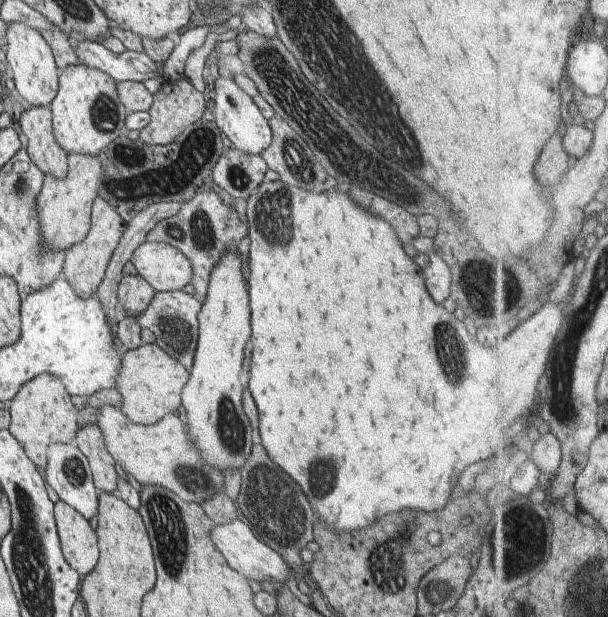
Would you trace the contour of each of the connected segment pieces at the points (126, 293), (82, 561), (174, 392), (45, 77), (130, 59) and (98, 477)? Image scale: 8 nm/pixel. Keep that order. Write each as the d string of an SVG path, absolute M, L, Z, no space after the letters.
M139 274L127 275L118 286L118 301L128 317L136 317L148 308L155 293L152 286Z
M62 500L54 503L54 514L64 558L84 578L100 556L97 534L88 519Z
M156 343L142 344L134 350L123 351L122 366L115 388L122 396L122 412L132 422L154 426L166 414L173 414L182 406L182 390L189 376L186 366L168 356Z
M13 22L8 25L7 43L4 48L7 62L12 70L12 78L20 96L31 106L51 106L59 89L60 70L50 45L44 40L41 31L24 22Z
M84 40L74 44L80 63L106 72L116 81L143 81L158 78L158 64L143 51L116 54L96 41Z
M86 424L78 431L76 440L78 448L88 458L98 492L116 494L118 476L114 468L115 461L102 436L104 434L96 424Z

